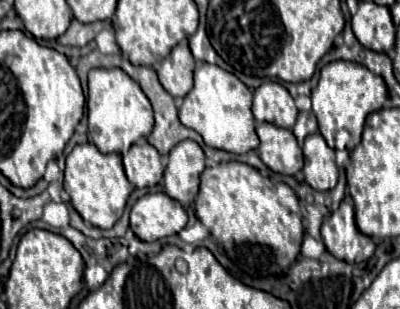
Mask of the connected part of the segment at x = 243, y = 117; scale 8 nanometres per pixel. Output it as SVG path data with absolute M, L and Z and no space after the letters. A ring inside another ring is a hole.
M198 64L194 70L194 88L186 94L180 106L180 122L196 130L210 148L220 148L232 154L244 154L258 148L254 116L250 112L252 92L232 72L214 64Z

